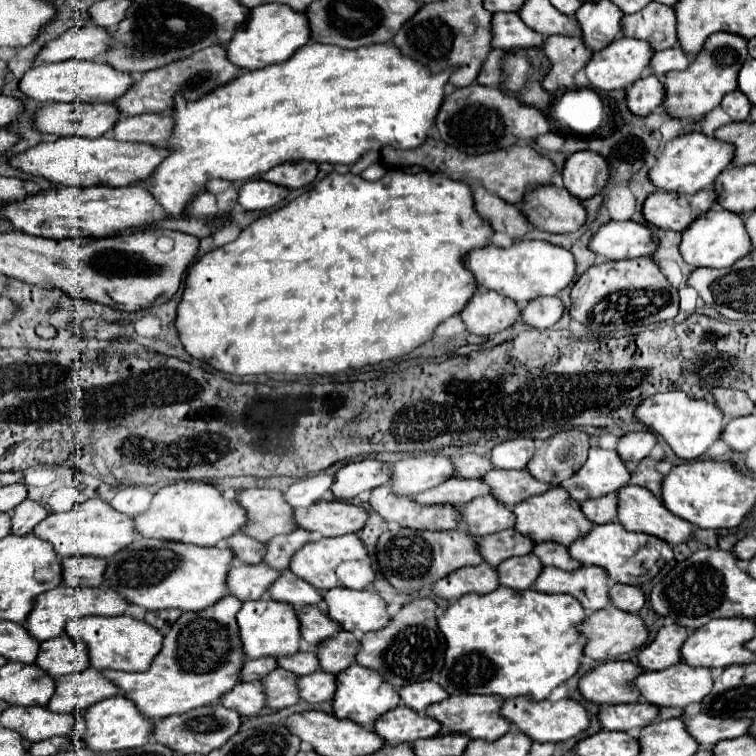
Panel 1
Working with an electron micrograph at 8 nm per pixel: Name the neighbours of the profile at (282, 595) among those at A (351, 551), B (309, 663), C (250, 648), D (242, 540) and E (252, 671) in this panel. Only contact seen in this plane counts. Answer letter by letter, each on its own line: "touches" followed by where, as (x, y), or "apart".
A: touches (305, 580)
B: apart
C: touches (280, 601)
D: apart
E: apart

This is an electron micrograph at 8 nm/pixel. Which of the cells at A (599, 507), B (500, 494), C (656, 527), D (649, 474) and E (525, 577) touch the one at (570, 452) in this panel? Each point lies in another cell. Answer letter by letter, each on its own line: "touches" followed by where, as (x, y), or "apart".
A: apart
B: touches (538, 480)
C: apart
D: apart
E: apart

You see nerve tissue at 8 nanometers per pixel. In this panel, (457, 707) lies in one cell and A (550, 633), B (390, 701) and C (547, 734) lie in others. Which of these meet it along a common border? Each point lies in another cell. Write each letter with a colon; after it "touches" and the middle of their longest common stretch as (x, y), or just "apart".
A: touches (478, 694)
B: apart
C: touches (502, 717)

